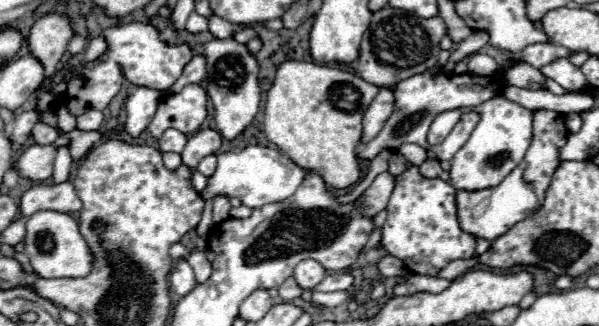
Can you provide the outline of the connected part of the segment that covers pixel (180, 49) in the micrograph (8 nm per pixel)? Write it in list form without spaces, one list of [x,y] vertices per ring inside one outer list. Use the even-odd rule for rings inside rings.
[[[130,22],[122,26],[118,24],[112,28],[106,28],[102,36],[108,44],[108,50],[104,52],[104,56],[100,56],[94,62],[72,66],[64,76],[66,94],[60,100],[68,108],[68,112],[74,116],[84,114],[86,110],[104,110],[110,104],[110,100],[118,94],[122,74],[136,86],[160,88],[164,92],[178,80],[180,72],[192,58],[192,50],[188,48],[188,44],[168,46],[158,38],[158,30],[154,26],[142,24],[142,22]]]

